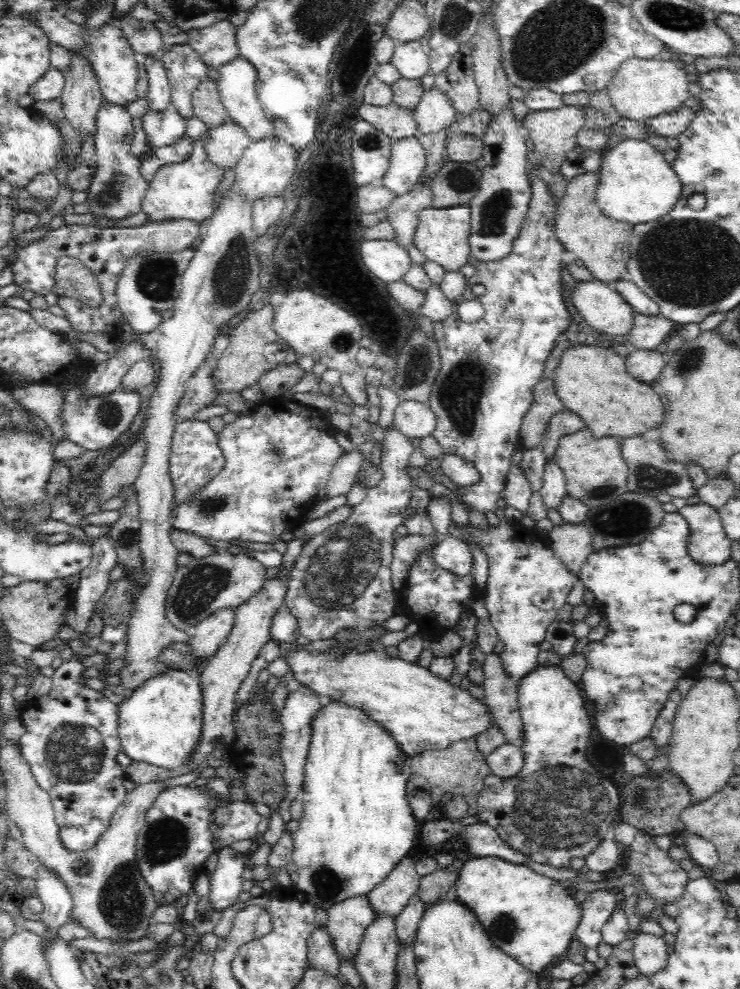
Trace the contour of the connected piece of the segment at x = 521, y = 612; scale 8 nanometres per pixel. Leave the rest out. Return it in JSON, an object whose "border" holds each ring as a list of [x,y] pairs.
{"border":[[[450,520],[448,535],[476,545],[486,555],[488,567],[484,603],[488,611],[489,622],[497,631],[498,639],[504,643],[504,652],[499,654],[505,673],[514,681],[520,682],[533,669],[538,666],[538,654],[540,645],[545,641],[545,635],[552,622],[557,621],[558,611],[567,603],[568,594],[579,577],[559,560],[551,549],[549,536],[545,531],[538,532],[537,528],[524,527],[520,521],[499,520],[495,525],[488,524],[486,527],[473,526],[470,521],[466,524],[456,524]]]}

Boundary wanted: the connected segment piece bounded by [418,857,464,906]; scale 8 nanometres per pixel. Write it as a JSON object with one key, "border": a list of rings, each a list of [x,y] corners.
{"border":[[[454,857],[450,865],[446,867],[438,865],[434,871],[421,877],[418,890],[421,902],[424,902],[425,906],[430,906],[430,904],[438,902],[440,898],[445,898],[449,893],[453,893],[463,864],[462,859]]]}

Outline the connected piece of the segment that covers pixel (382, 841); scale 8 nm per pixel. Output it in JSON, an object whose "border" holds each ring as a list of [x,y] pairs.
{"border":[[[322,698],[320,708],[310,720],[311,740],[309,745],[306,762],[304,762],[304,782],[302,782],[301,796],[303,815],[299,820],[299,829],[292,835],[293,853],[292,858],[295,862],[299,874],[296,888],[301,891],[305,898],[313,905],[320,906],[324,910],[336,905],[336,902],[346,901],[350,897],[362,897],[368,895],[377,885],[386,878],[392,869],[408,856],[411,849],[417,846],[418,832],[420,826],[414,821],[414,815],[407,799],[407,782],[412,774],[410,758],[401,753],[397,743],[393,741],[392,735],[385,732],[372,718],[363,710],[355,706],[345,705],[343,702],[334,701],[332,698]]]}

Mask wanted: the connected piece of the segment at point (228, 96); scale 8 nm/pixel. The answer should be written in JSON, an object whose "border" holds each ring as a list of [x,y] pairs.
{"border":[[[239,53],[236,58],[232,58],[226,65],[220,66],[218,73],[220,73],[220,77],[216,81],[219,97],[226,107],[228,117],[246,130],[252,143],[264,141],[264,138],[273,136],[274,128],[272,127],[272,122],[267,120],[264,109],[262,109],[258,102],[256,67],[251,62],[246,61]]]}

